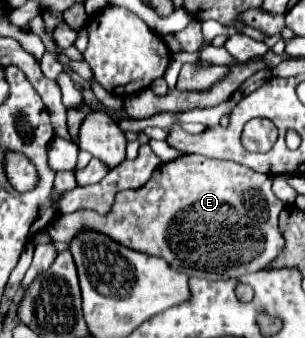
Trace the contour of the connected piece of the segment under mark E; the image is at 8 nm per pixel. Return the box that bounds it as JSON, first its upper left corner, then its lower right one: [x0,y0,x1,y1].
[46,155,284,277]

